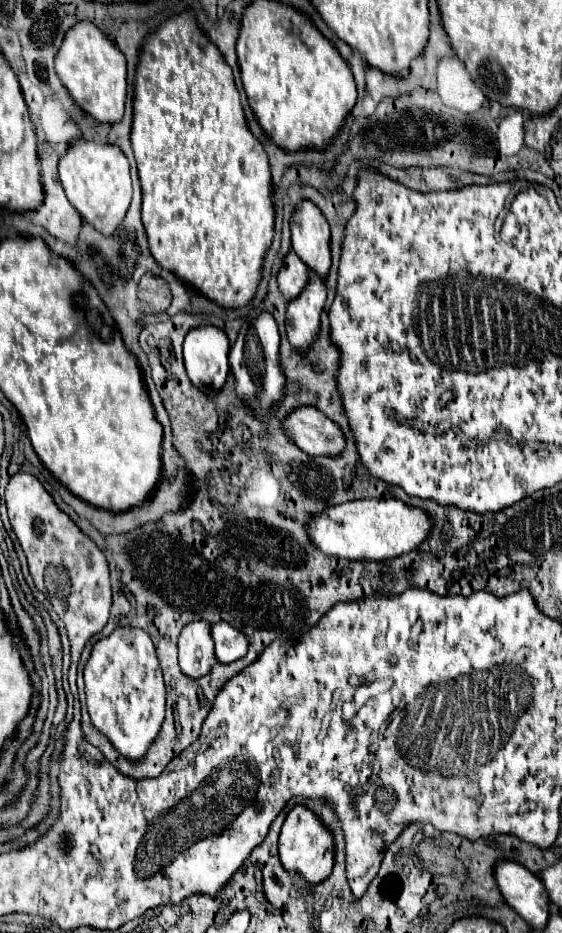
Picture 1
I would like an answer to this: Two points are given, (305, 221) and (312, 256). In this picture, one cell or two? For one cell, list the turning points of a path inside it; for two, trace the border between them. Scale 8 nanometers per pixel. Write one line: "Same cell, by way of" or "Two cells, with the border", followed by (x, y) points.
Same cell, by way of (309, 239)

